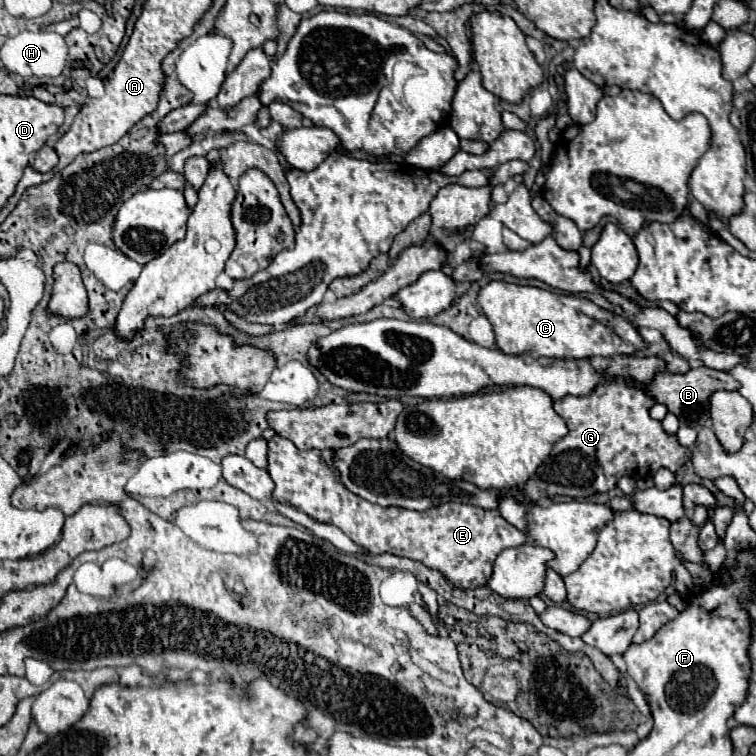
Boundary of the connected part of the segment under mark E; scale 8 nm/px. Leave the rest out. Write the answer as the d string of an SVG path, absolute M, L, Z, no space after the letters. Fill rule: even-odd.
M275 435L269 441L267 471L275 481L273 499L289 503L317 521L339 527L353 543L369 553L393 553L421 561L425 567L443 573L459 589L477 589L491 577L493 557L503 549L523 545L525 533L509 525L497 509L481 509L471 503L445 503L435 511L419 513L401 507L379 507L349 493L331 467L331 449L299 451L289 439Z

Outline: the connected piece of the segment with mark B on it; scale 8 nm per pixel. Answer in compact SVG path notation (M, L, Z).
M697 367L691 369L685 375L673 375L673 373L659 373L649 385L639 385L643 387L647 393L651 393L655 397L657 403L665 403L667 409L671 413L675 413L681 421L681 425L689 425L689 427L701 427L705 419L709 419L709 397L715 391L739 391L739 381L735 381L729 373L725 371L715 371L709 367Z

